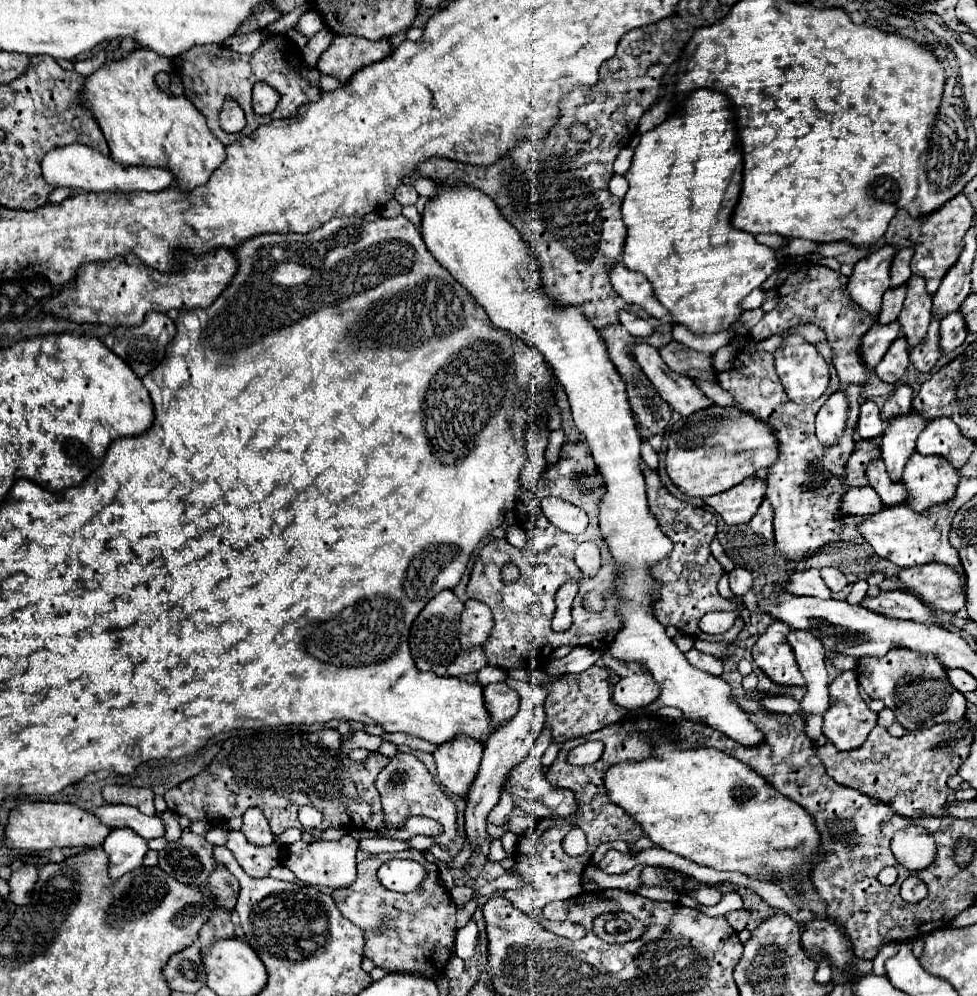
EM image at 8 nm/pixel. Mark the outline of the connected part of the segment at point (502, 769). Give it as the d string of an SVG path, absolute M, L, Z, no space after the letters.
M507 677L505 683L519 693L520 706L517 715L513 719L509 719L503 727L499 727L495 733L489 735L489 739L485 743L485 751L483 751L481 769L479 769L477 779L473 781L473 787L471 787L469 795L467 795L465 835L471 837L471 839L475 839L473 847L477 847L479 843L483 843L483 839L487 835L485 819L487 819L489 811L499 803L499 795L501 795L501 789L503 789L503 783L505 783L509 771L531 753L533 743L535 743L535 739L539 737L539 733L543 729L543 717L545 717L545 713L543 713L543 701L547 699L547 689L535 687L529 681L515 681L511 677Z

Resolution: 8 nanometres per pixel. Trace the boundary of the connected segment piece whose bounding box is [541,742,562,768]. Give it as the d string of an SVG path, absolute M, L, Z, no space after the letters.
M552 742L544 752L541 762L544 768L549 768L556 759L562 744L556 744Z

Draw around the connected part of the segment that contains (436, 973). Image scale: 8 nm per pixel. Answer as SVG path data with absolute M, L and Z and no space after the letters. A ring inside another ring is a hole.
M407 849L401 853L381 853L371 855L359 863L357 881L345 889L331 893L337 909L355 925L361 925L367 931L365 957L369 957L377 967L391 973L417 973L427 979L437 979L443 975L447 961L453 955L455 947L455 913L457 907L441 885L441 877L435 863L429 863L425 855L417 849ZM391 859L419 859L427 869L427 879L419 891L413 893L395 893L385 889L377 879L377 869ZM389 921L389 929L377 931L375 925Z

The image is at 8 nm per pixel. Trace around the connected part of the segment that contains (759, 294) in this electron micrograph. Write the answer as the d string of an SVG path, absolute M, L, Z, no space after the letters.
M753 289L753 293L751 295L747 295L743 301L741 301L741 305L743 305L743 309L749 309L749 311L753 311L753 309L759 309L761 307L761 303L763 303L763 299L765 299L765 295L767 295L767 291L765 289Z

